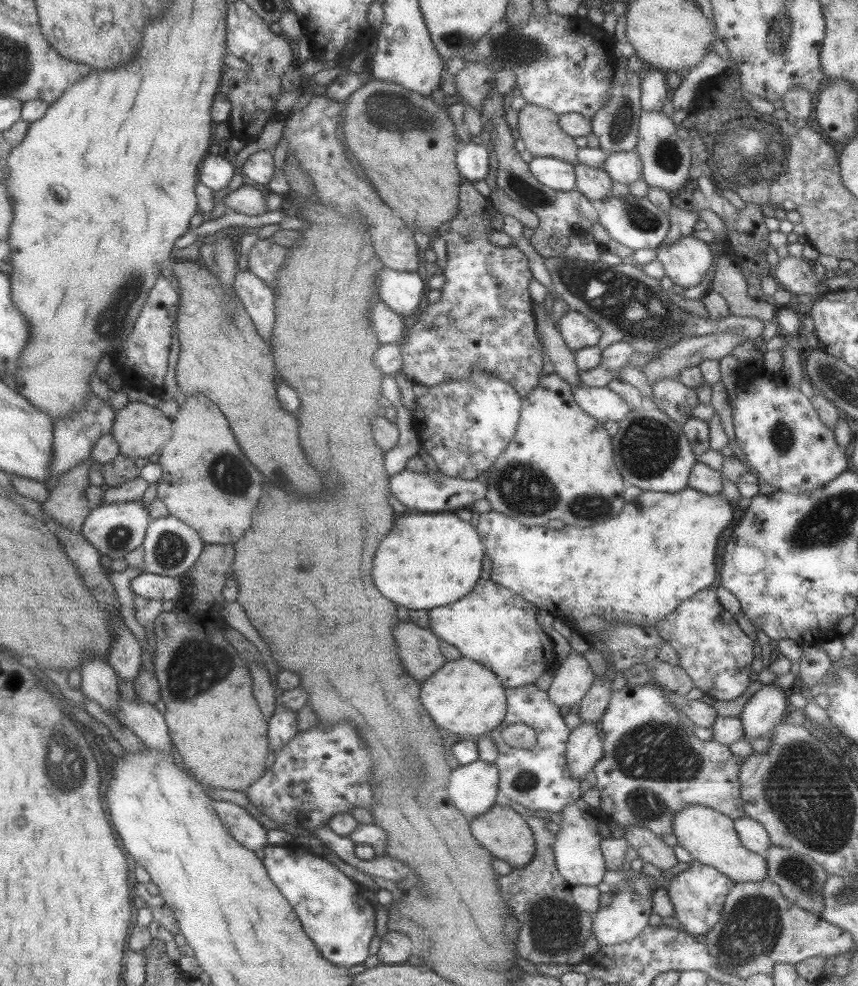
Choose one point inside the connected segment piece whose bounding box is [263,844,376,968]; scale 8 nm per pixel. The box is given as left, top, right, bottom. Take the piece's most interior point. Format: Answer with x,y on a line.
334,913

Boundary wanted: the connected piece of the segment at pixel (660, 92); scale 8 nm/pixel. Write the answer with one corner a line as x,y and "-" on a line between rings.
646,66
641,73
641,108
644,111
662,111
668,101
667,73
661,69

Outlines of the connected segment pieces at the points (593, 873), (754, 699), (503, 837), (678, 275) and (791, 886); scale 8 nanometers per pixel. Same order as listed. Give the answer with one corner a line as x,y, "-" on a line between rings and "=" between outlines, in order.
580,798
574,804
566,806
560,815
563,819
554,843
556,866
560,874
572,886
581,884
598,886
605,878
606,870
606,860
599,845
604,838
597,832
598,821
605,818
602,810
591,807
584,799
=
773,683
766,684
755,692
739,715
744,727
743,738
754,740
770,735
791,710
789,700
786,699
788,694
788,691
774,687
=
504,800
496,802
487,811
480,813
471,821
472,834
480,844
490,850
495,858
510,863
514,868
523,867
532,862
536,856
536,843
533,830
524,819
524,816
512,809
=
694,234
672,243
658,245
657,260
664,266
665,276
674,284
685,288
698,286
712,266
714,254
712,246
696,239
=
771,845
766,855
767,876
772,882
778,884
782,894
792,903
797,904
806,912
822,917
825,909
823,888
828,873
821,864
814,861
810,856
791,850

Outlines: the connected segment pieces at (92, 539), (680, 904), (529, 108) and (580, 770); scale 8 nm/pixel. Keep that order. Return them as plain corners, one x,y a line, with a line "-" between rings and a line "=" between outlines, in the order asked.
141,500
100,504
98,507
91,508
85,518
81,533
102,555
106,554
111,559
124,558
126,554
132,553
135,548
143,544
150,520
149,509
142,505
=
695,860
687,870
677,873
669,882
667,892
674,906
675,917
684,925
684,930
695,937
706,936
721,919
725,900
736,883
716,868
=
528,103
519,112
520,137
533,157
553,156
576,167
579,148
575,138
560,129
559,120
554,112
=
582,723
571,731
567,742
567,767
572,778
582,781
588,776
588,772
594,770
598,761
603,757
603,741
598,734
596,723

